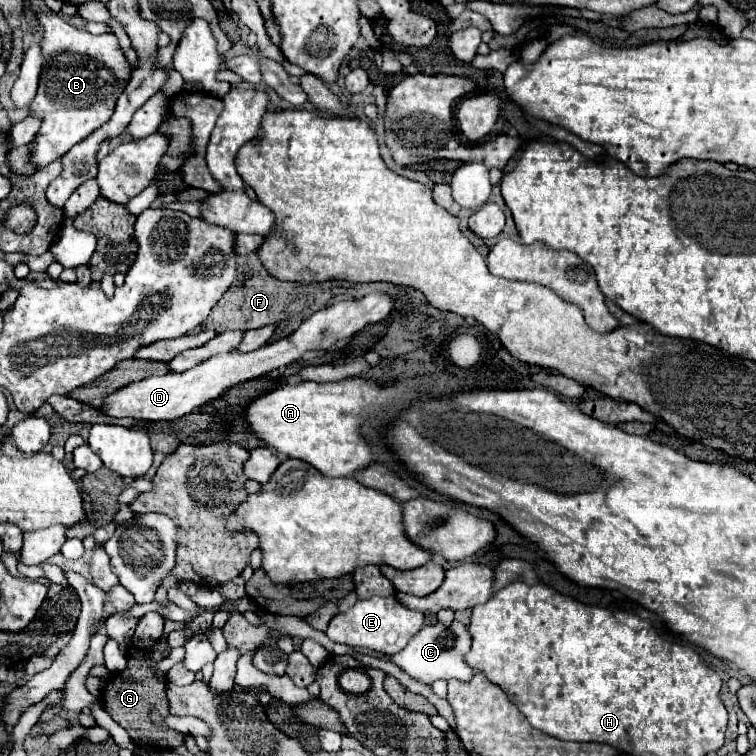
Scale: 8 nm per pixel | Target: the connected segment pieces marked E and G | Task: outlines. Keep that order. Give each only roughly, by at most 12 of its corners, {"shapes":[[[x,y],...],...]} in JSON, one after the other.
{"shapes":[[[394,595],[358,599],[332,617],[334,643],[392,655],[424,615]],[[128,649],[128,669],[104,685],[106,711],[146,747],[174,749],[182,733],[168,717],[166,683],[152,667],[170,653]]]}

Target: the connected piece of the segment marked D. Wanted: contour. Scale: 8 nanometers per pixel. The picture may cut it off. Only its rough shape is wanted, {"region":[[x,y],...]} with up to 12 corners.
{"region":[[370,293],[308,317],[292,335],[184,373],[146,377],[104,413],[172,421],[226,389],[326,351],[392,311]]}

